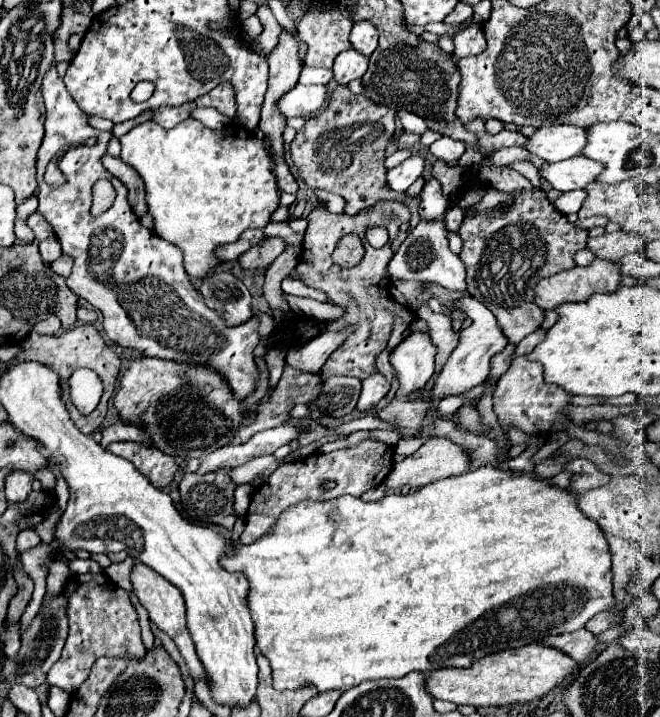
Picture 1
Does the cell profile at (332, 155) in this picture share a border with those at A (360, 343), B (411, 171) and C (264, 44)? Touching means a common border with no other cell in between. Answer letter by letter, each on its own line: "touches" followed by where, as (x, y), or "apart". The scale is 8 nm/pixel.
A: touches (384, 199)
B: touches (390, 186)
C: apart

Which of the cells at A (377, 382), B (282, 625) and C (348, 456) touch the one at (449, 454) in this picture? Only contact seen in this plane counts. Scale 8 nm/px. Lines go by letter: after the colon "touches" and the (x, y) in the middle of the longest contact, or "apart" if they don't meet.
A: apart
B: touches (440, 478)
C: touches (388, 473)

